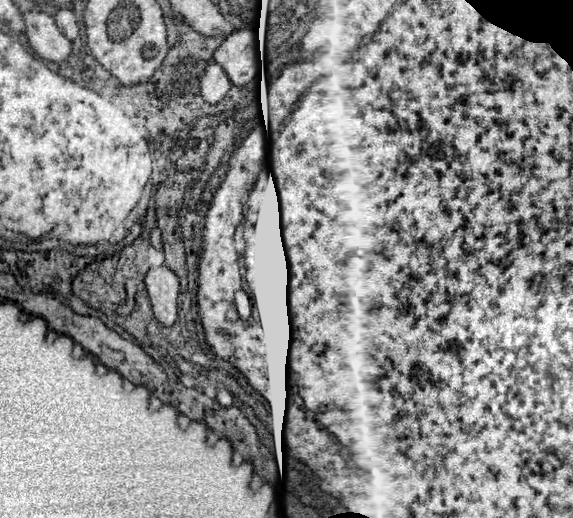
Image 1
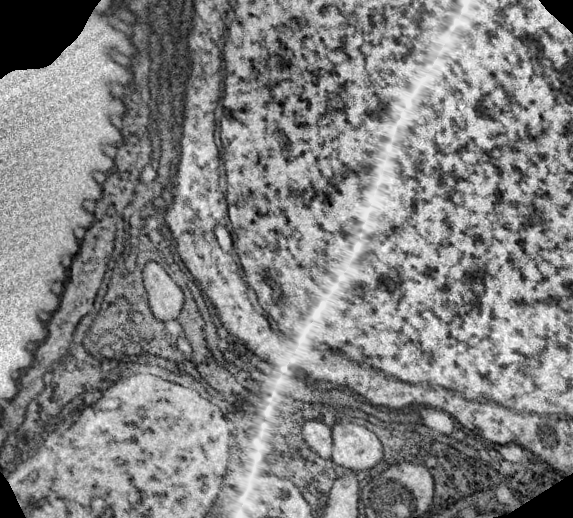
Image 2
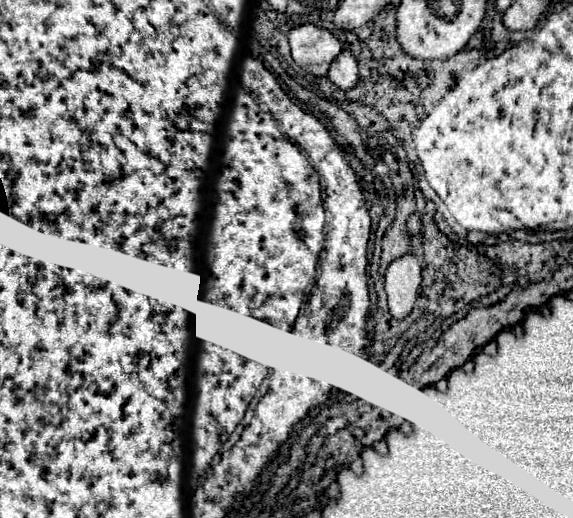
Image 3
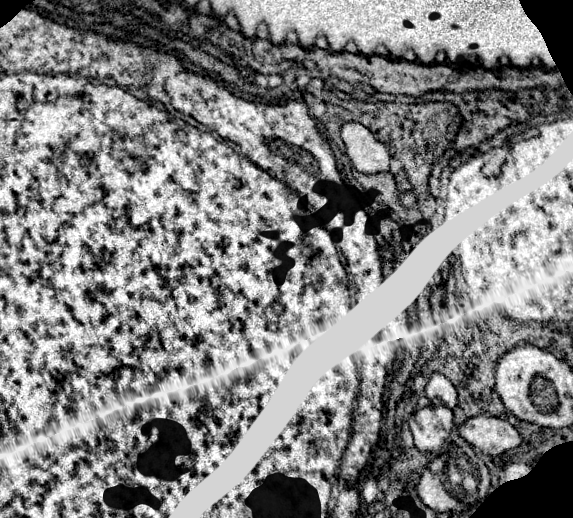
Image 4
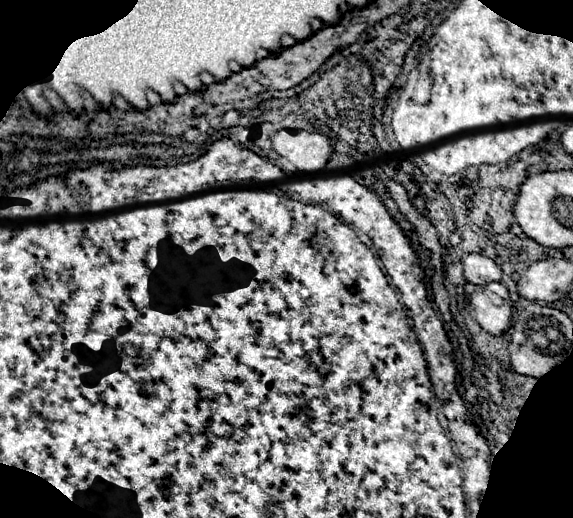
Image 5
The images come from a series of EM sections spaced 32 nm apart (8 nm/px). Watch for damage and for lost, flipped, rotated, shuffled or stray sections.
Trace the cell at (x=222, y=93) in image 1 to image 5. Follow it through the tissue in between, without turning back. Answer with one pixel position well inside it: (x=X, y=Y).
(x=477, y=268)

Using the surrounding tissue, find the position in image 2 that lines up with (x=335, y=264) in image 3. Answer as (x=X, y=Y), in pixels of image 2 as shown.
(x=225, y=273)

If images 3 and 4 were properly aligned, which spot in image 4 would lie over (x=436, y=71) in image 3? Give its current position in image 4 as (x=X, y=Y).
(x=502, y=339)

